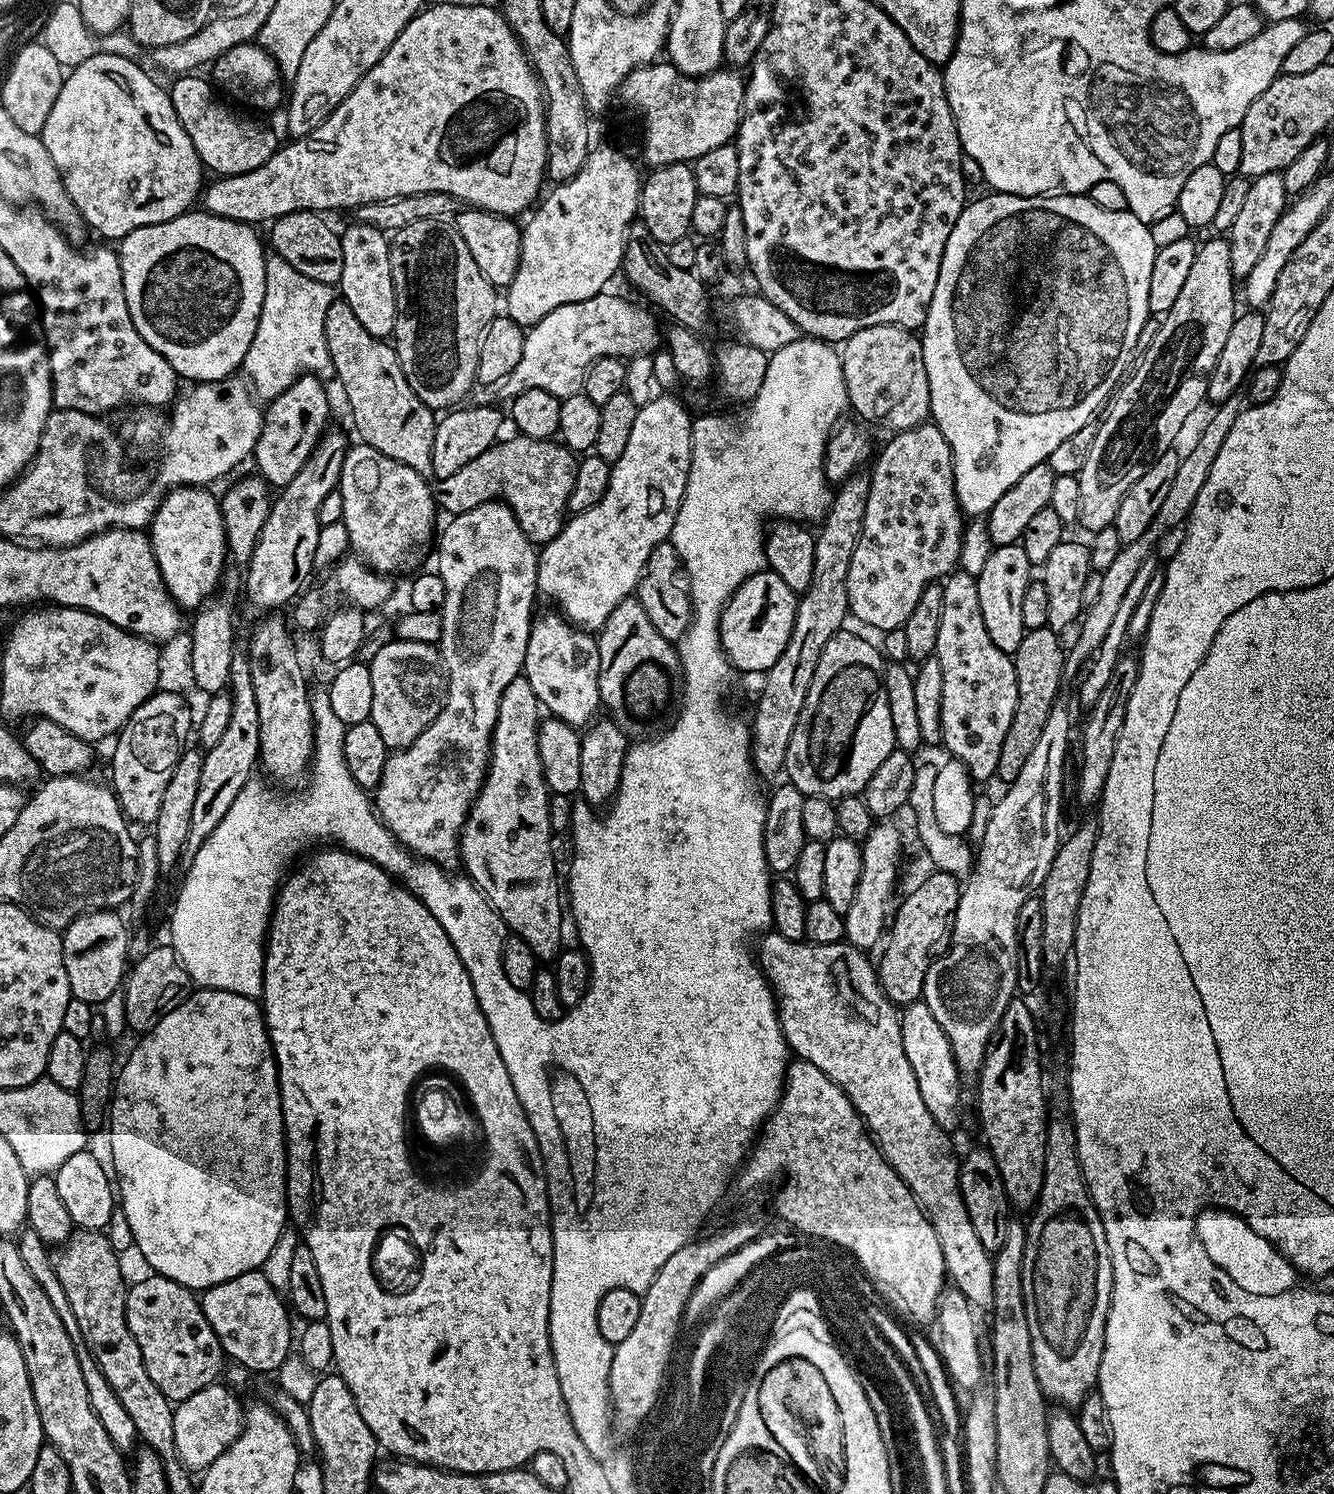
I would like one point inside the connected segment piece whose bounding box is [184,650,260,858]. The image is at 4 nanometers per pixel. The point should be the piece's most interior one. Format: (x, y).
(227, 766)

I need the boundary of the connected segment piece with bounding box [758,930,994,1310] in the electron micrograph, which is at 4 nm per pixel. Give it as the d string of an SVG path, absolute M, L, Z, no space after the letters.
M774 930L769 931L763 940L764 945L758 948L758 963L760 971L772 986L776 1010L780 1013L780 1029L789 1049L799 1059L818 1066L826 1078L834 1081L848 1095L886 1162L898 1174L898 1178L906 1182L930 1226L934 1226L938 1246L942 1246L947 1279L965 1295L973 1309L991 1309L994 1302L993 1257L982 1246L970 1222L970 1214L966 1214L966 1202L962 1202L960 1189L958 1152L956 1156L956 1148L948 1137L951 1135L938 1126L938 1122L934 1122L930 1110L926 1110L926 1102L922 1102L914 1070L906 1059L906 1050L902 1050L900 1012L882 990L873 961L871 964L861 949L847 942L814 944L807 939L782 938L782 934Z

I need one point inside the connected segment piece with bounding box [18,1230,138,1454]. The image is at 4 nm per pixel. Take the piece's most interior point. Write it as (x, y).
(111, 1413)

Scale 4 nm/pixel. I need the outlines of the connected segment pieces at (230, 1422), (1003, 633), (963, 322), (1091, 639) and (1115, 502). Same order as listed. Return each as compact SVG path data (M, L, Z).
M217 1382L190 1394L190 1398L175 1405L176 1417L176 1457L193 1473L203 1473L205 1468L218 1458L240 1437L244 1428L244 1408L236 1401L237 1393L231 1387Z
M1019 542L995 545L986 558L982 572L975 576L978 582L978 602L982 606L982 622L986 622L986 630L998 650L1015 654L1018 646L1022 646L1026 631L1022 622L1022 598L1033 576L1034 565L1030 558L1026 558L1026 550Z
M992 192L987 195L973 204L972 201L965 203L962 214L958 214L958 222L954 222L954 230L950 230L950 238L946 238L938 282L928 303L920 341L922 376L930 390L930 416L942 430L952 451L956 500L961 513L968 518L987 517L994 502L998 502L998 498L1002 498L1002 494L1006 494L1006 490L1010 490L1026 470L1045 463L1048 456L1054 454L1054 449L1070 438L1070 434L1093 423L1092 415L1096 411L1099 413L1117 391L1133 363L1132 351L1140 344L1142 326L1150 319L1150 270L1154 270L1157 249L1151 227L1142 223L1134 213L1102 210L1102 206L1094 206L1086 194L1015 196Z
M1240 394L1224 401L1215 409L1216 413L1209 418L1208 425L1201 430L1200 437L1192 444L1192 449L1181 455L1178 474L1174 477L1174 483L1170 485L1170 491L1166 493L1166 498L1162 501L1162 506L1154 518L1151 528L1146 534L1142 534L1142 538L1138 538L1138 542L1123 545L1118 558L1114 558L1114 562L1110 562L1110 566L1105 572L1102 572L1102 587L1099 589L1099 597L1095 599L1093 605L1084 610L1078 624L1080 633L1077 634L1072 648L1070 644L1067 649L1064 662L1065 673L1072 674L1076 671L1079 673L1089 663L1090 657L1096 649L1102 646L1102 638L1106 638L1106 634L1114 622L1114 614L1121 606L1126 589L1129 588L1130 582L1134 582L1134 574L1138 574L1138 566L1142 566L1142 562L1153 555L1152 547L1155 546L1160 532L1174 527L1175 524L1183 525L1187 521L1190 510L1194 506L1194 498L1198 498L1198 493L1202 491L1202 485L1206 483L1206 477L1210 475L1210 466L1214 466L1214 458L1218 458L1218 454L1222 452L1222 442L1226 442L1226 434L1230 434L1230 426L1234 426L1238 414L1243 412L1245 407L1245 397Z
M1216 239L1220 240L1208 240L1197 247L1190 274L1186 277L1186 283L1182 285L1174 306L1163 313L1158 334L1154 334L1154 338L1143 349L1144 357L1141 358L1140 365L1138 360L1127 379L1119 385L1114 399L1107 405L1103 413L1104 421L1099 421L1094 446L1090 446L1090 454L1086 458L1086 466L1082 466L1078 473L1082 486L1078 524L1085 528L1085 533L1097 532L1114 522L1114 514L1118 514L1118 506L1122 503L1126 490L1130 490L1130 486L1134 486L1134 482L1142 478L1149 459L1148 452L1159 454L1169 451L1175 445L1172 443L1183 430L1184 423L1195 414L1200 403L1205 403L1208 376L1214 370L1214 362L1218 362L1218 354L1222 354L1226 334L1230 334L1230 326L1234 326L1238 315L1238 292L1237 289L1236 292L1232 289L1234 277L1230 270L1230 246L1227 239Z

